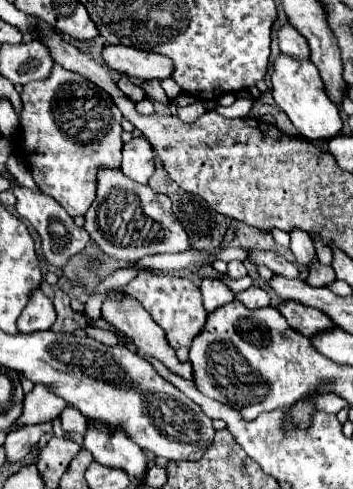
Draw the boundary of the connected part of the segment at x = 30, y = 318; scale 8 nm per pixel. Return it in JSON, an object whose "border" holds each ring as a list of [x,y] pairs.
{"border":[[[36,290],[30,298],[30,304],[22,310],[18,318],[18,330],[20,332],[38,332],[38,330],[50,330],[56,320],[54,304],[50,298],[46,298],[40,290]]]}

